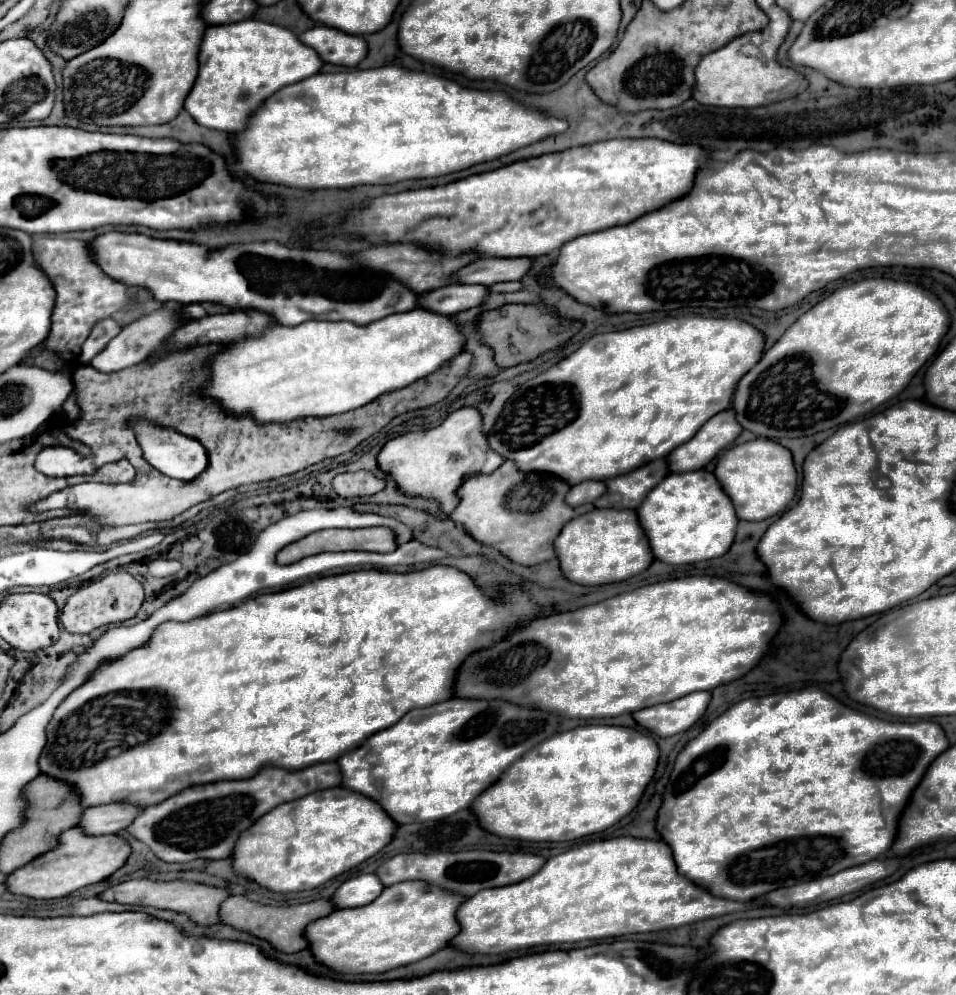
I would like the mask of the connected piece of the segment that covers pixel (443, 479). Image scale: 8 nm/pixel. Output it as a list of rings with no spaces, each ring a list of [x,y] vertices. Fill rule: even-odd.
[[[461,407],[433,429],[405,433],[387,441],[377,461],[385,473],[393,475],[403,491],[439,499],[443,513],[449,515],[461,501],[457,491],[465,479],[471,473],[493,473],[505,459],[489,447],[487,435],[483,433],[481,411],[475,407]]]

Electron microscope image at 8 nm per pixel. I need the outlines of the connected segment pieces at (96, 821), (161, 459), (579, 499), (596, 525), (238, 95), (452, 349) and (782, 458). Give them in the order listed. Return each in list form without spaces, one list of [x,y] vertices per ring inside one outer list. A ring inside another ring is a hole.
[[[109,803],[99,807],[89,807],[85,811],[79,827],[91,835],[107,835],[127,829],[137,815],[143,813],[143,807],[133,803]]]
[[[133,419],[133,433],[137,437],[137,443],[143,451],[143,457],[149,465],[153,465],[155,469],[159,469],[161,473],[165,473],[167,477],[175,477],[181,481],[191,481],[197,475],[201,475],[201,471],[207,469],[207,453],[201,447],[199,441],[195,441],[193,437],[187,437],[179,431],[175,431],[173,427],[163,427],[151,421],[141,421],[141,419]]]
[[[585,481],[571,487],[569,495],[565,497],[569,505],[583,505],[583,503],[595,503],[597,497],[605,493],[605,481]]]
[[[593,509],[569,521],[557,537],[557,557],[565,577],[581,585],[603,585],[635,577],[655,559],[635,509]]]
[[[245,19],[229,25],[209,25],[199,49],[199,77],[185,101],[185,109],[199,125],[209,129],[235,133],[245,131],[249,117],[261,107],[269,95],[285,85],[293,85],[319,73],[323,67],[315,49],[301,43],[301,39],[273,23],[259,19]]]
[[[417,309],[407,311],[407,313],[393,313],[393,315],[387,315],[385,319],[373,321],[369,325],[355,325],[355,323],[345,323],[345,321],[333,321],[333,323],[329,323],[329,321],[305,321],[305,323],[295,325],[295,327],[285,327],[285,325],[275,323],[273,329],[269,329],[261,337],[253,339],[257,343],[247,343],[247,341],[251,341],[251,339],[243,339],[241,343],[229,343],[225,347],[225,351],[221,351],[221,353],[217,353],[217,357],[213,357],[213,379],[203,389],[203,395],[223,403],[223,407],[229,413],[233,413],[233,415],[249,413],[259,423],[277,423],[277,421],[281,423],[281,421],[295,421],[295,419],[303,419],[303,417],[329,417],[329,415],[337,415],[337,413],[345,413],[345,411],[363,407],[363,405],[371,403],[373,399],[377,399],[379,395],[383,395],[387,391],[407,387],[409,383],[415,383],[417,379],[437,371],[437,367],[447,363],[451,355],[463,351],[463,337],[461,337],[461,333],[459,333],[459,329],[457,329],[457,325],[451,317],[429,315],[429,311],[417,311]]]
[[[765,437],[735,445],[725,451],[715,467],[715,475],[721,481],[725,493],[731,497],[737,517],[745,521],[763,521],[781,513],[797,493],[797,471],[791,451]]]

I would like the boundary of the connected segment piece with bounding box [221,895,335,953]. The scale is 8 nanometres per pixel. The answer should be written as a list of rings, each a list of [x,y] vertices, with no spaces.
[[[233,895],[221,905],[221,921],[235,929],[251,931],[257,937],[267,939],[279,951],[293,953],[293,951],[301,951],[301,949],[309,947],[309,941],[305,937],[305,927],[311,921],[327,917],[333,911],[335,911],[335,905],[331,899],[317,899],[311,903],[289,905],[289,907],[273,907],[273,905],[259,905],[255,901],[249,901],[245,895]]]

